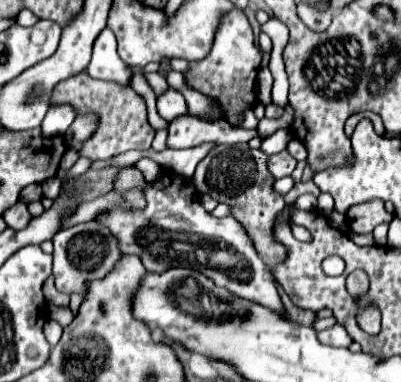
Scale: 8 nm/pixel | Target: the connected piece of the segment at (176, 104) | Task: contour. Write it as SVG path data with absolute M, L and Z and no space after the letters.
M168 85L168 89L166 89L162 95L158 95L158 113L160 113L166 121L172 121L172 117L176 119L178 115L188 113L188 111L186 111L186 101L184 101L184 97L182 97L174 87Z

